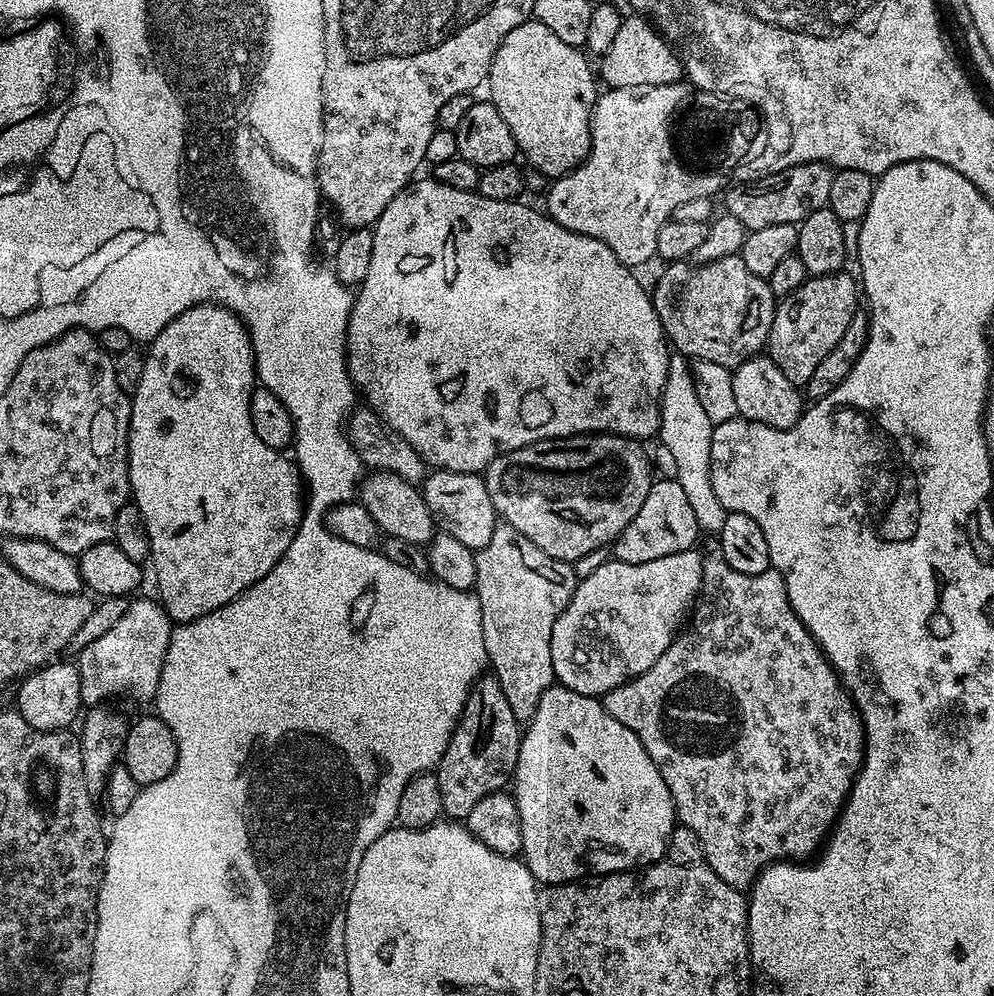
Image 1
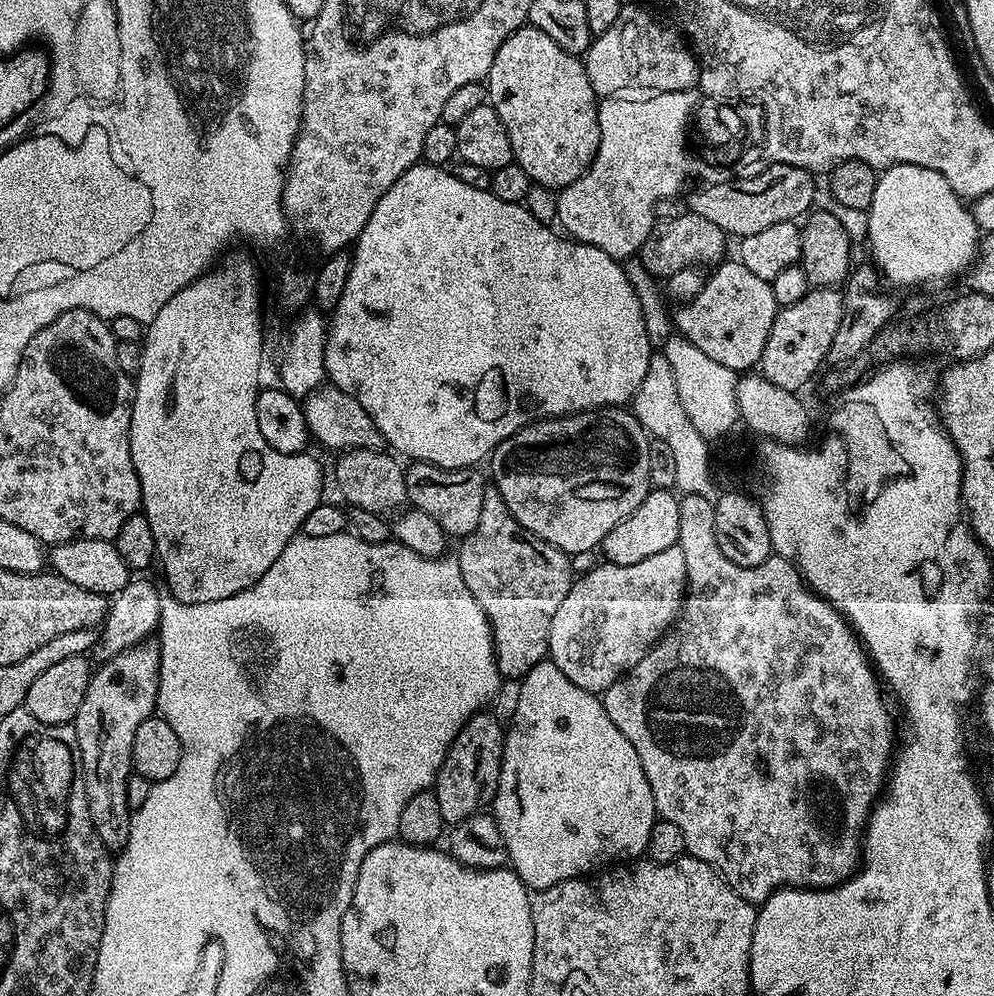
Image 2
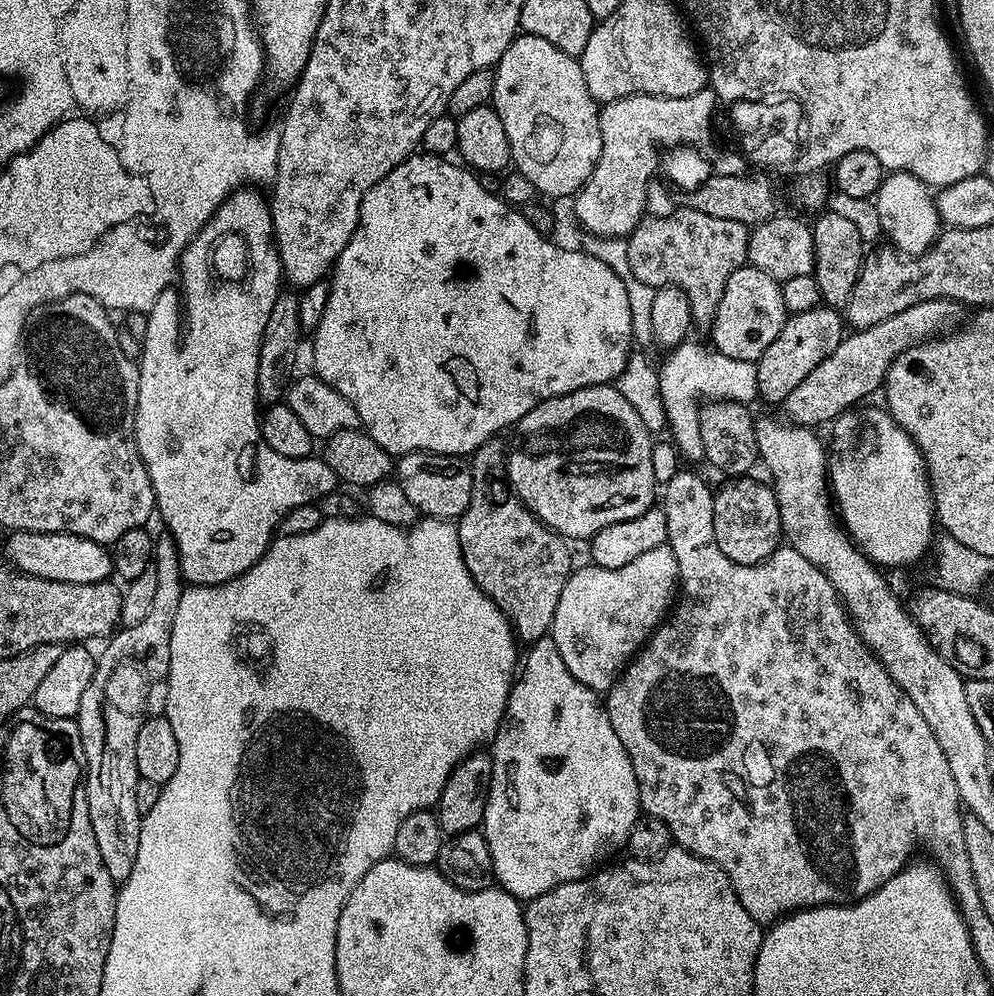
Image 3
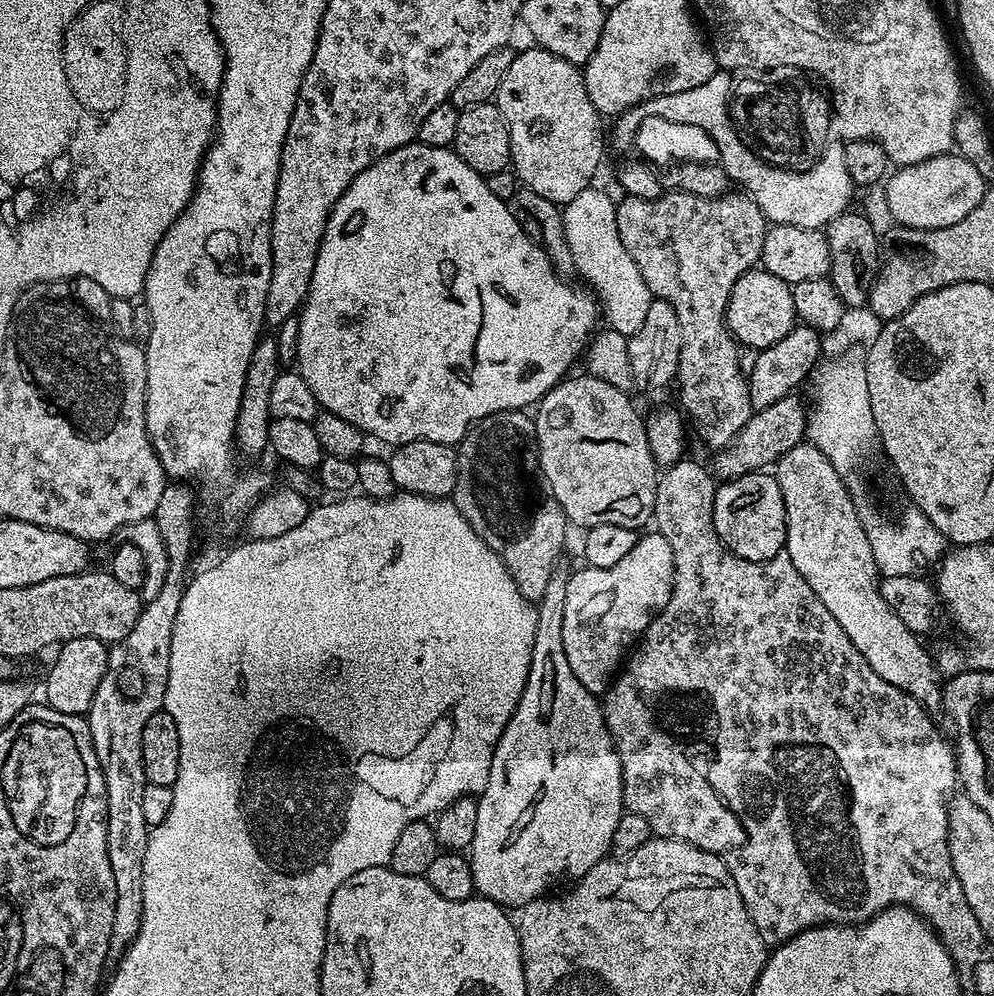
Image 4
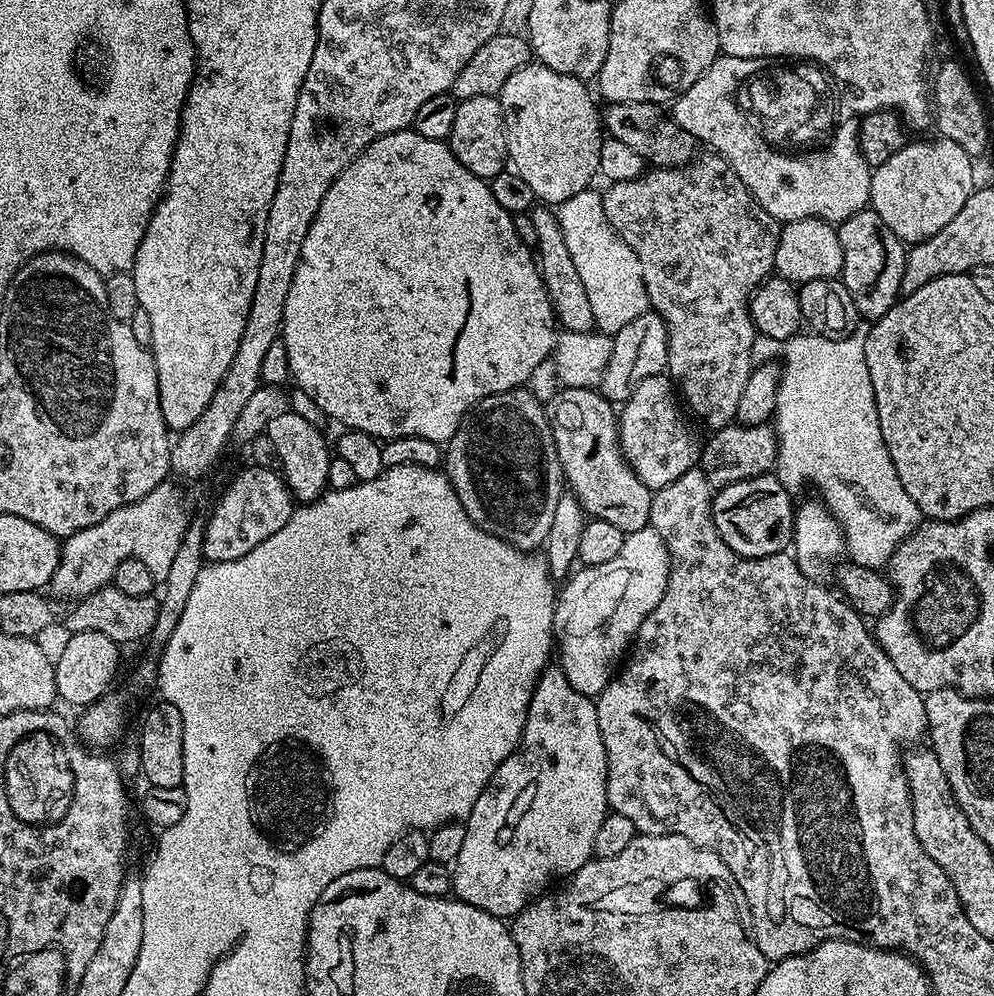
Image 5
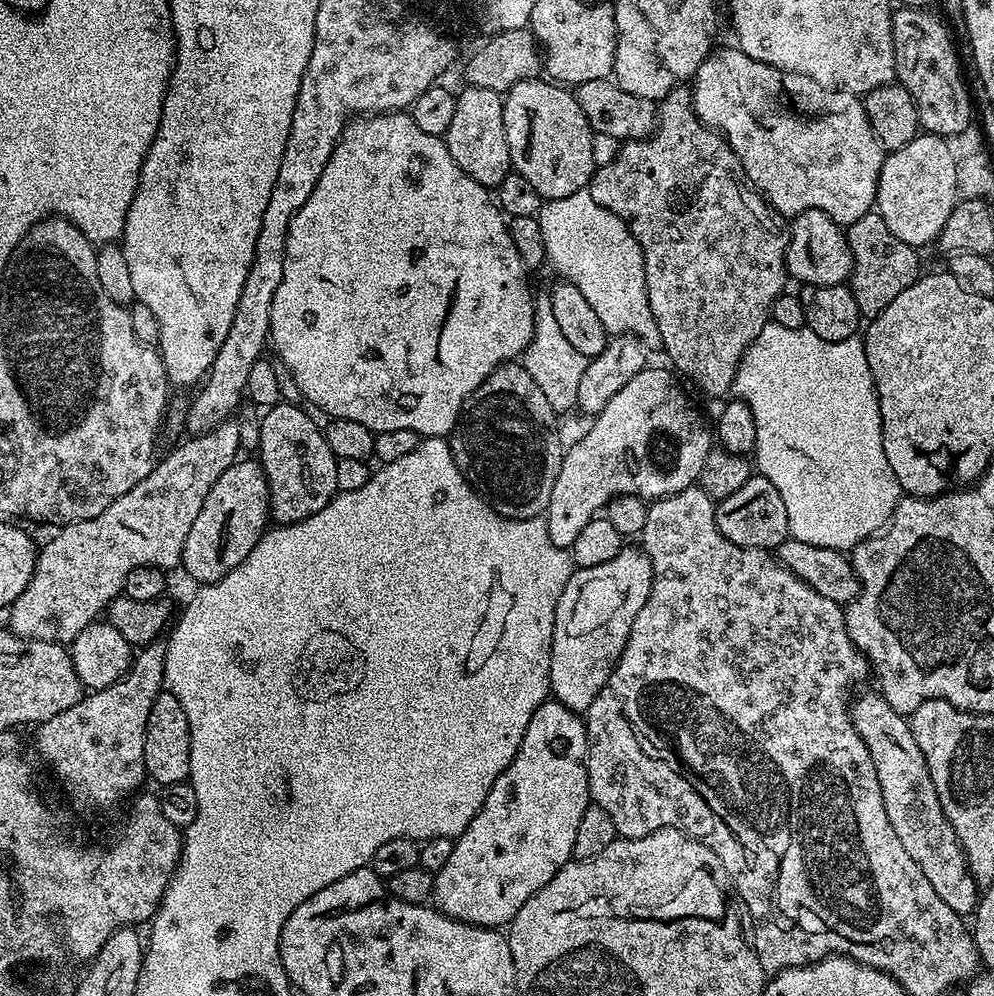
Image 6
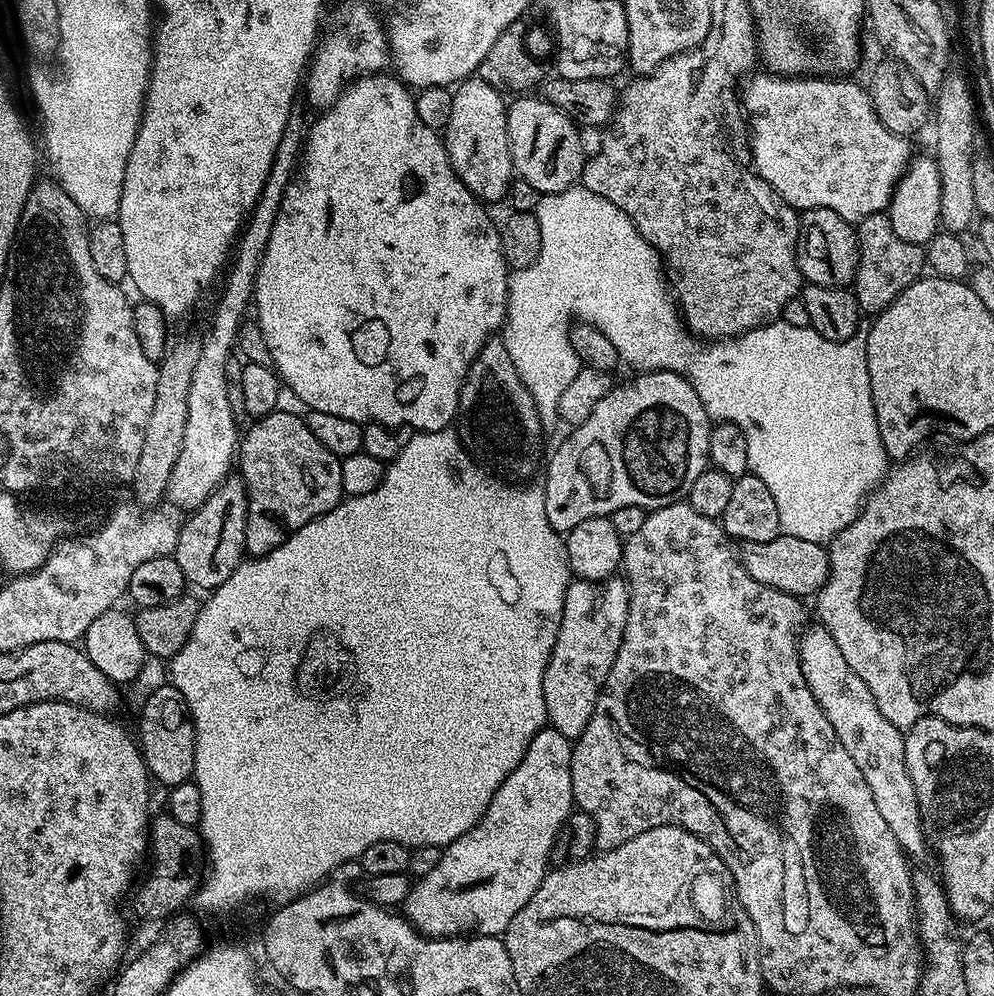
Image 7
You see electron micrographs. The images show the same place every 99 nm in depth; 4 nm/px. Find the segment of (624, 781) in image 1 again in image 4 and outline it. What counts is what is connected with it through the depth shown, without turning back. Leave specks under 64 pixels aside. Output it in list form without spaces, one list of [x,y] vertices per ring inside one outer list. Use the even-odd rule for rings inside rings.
[[[561,562],[554,566],[550,574],[550,583],[546,586],[546,594],[536,604],[536,633],[534,634],[534,650],[530,670],[526,678],[526,686],[522,690],[522,698],[516,703],[514,714],[510,722],[506,722],[506,730],[494,750],[494,758],[490,766],[488,781],[484,791],[479,793],[476,800],[477,826],[470,847],[470,863],[472,865],[472,877],[476,892],[483,899],[493,900],[505,910],[519,910],[532,900],[539,900],[545,894],[551,893],[555,884],[563,880],[575,882],[585,876],[596,863],[605,859],[612,852],[612,839],[614,830],[618,827],[618,818],[626,810],[624,806],[624,783],[622,782],[622,766],[616,753],[616,747],[612,741],[612,735],[604,721],[604,710],[601,701],[593,692],[586,690],[578,678],[574,678],[574,670],[570,670],[570,662],[566,662],[566,646],[562,646],[562,618],[566,614],[566,586],[570,575],[567,563]]]

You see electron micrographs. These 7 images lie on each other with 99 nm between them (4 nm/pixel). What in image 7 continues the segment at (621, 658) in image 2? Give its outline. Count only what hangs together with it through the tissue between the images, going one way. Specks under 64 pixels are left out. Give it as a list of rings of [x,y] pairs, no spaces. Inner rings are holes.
[[[609,578],[599,582],[573,579],[569,583],[558,638],[554,642],[554,650],[550,654],[546,674],[542,678],[542,698],[546,698],[548,724],[567,740],[579,740],[590,718],[596,713],[596,703],[606,682],[606,674],[610,674],[610,666],[614,666],[614,658],[618,654],[618,646],[626,630],[627,617],[628,586],[623,579]]]

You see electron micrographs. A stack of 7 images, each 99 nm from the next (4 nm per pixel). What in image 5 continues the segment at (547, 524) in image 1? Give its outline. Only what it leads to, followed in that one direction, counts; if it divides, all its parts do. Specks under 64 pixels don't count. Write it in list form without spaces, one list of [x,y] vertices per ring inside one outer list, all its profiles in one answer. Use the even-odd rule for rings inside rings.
[[[561,387],[556,401],[550,404],[550,423],[554,446],[561,458],[568,456],[604,456],[576,468],[570,488],[591,519],[610,522],[625,534],[642,530],[650,524],[653,489],[642,482],[628,460],[621,455],[618,412],[612,401],[596,388]]]

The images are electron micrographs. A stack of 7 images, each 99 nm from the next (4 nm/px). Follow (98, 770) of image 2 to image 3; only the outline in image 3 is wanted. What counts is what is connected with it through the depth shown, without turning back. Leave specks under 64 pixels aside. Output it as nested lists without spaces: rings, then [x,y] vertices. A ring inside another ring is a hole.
[[[167,534],[157,535],[152,549],[152,558],[158,578],[158,587],[154,590],[154,599],[150,605],[150,614],[140,616],[137,624],[121,627],[107,641],[104,653],[99,653],[96,662],[96,673],[90,678],[90,686],[82,694],[80,709],[76,711],[74,722],[80,731],[79,747],[84,747],[82,760],[86,765],[88,781],[88,809],[90,810],[90,826],[94,826],[94,834],[98,842],[98,854],[102,854],[102,862],[106,870],[110,870],[110,878],[123,882],[130,878],[130,870],[134,870],[134,858],[138,858],[138,838],[142,813],[138,810],[138,798],[134,798],[134,790],[138,790],[140,775],[138,762],[134,759],[134,742],[138,742],[138,730],[150,718],[161,715],[166,706],[168,693],[168,675],[170,674],[170,630],[174,630],[174,617],[178,614],[178,602],[182,602],[182,594],[186,581],[180,569],[178,546]]]

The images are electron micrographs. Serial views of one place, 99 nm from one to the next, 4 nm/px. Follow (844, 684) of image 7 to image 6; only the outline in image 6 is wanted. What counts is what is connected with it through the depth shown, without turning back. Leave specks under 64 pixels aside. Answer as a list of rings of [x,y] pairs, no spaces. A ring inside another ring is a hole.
[[[876,690],[862,693],[857,700],[855,697],[850,711],[852,725],[858,730],[862,742],[866,742],[870,758],[874,758],[886,816],[890,818],[890,826],[894,826],[894,834],[898,834],[898,842],[902,842],[906,854],[918,862],[922,874],[926,874],[930,886],[934,886],[938,898],[942,898],[950,910],[957,912],[961,918],[967,917],[967,912],[968,915],[975,913],[978,903],[976,879],[972,877],[962,846],[938,802],[938,790],[934,790],[934,782],[930,778],[926,758],[922,750],[918,750],[918,742],[914,742],[911,723],[901,713],[895,712]]]

